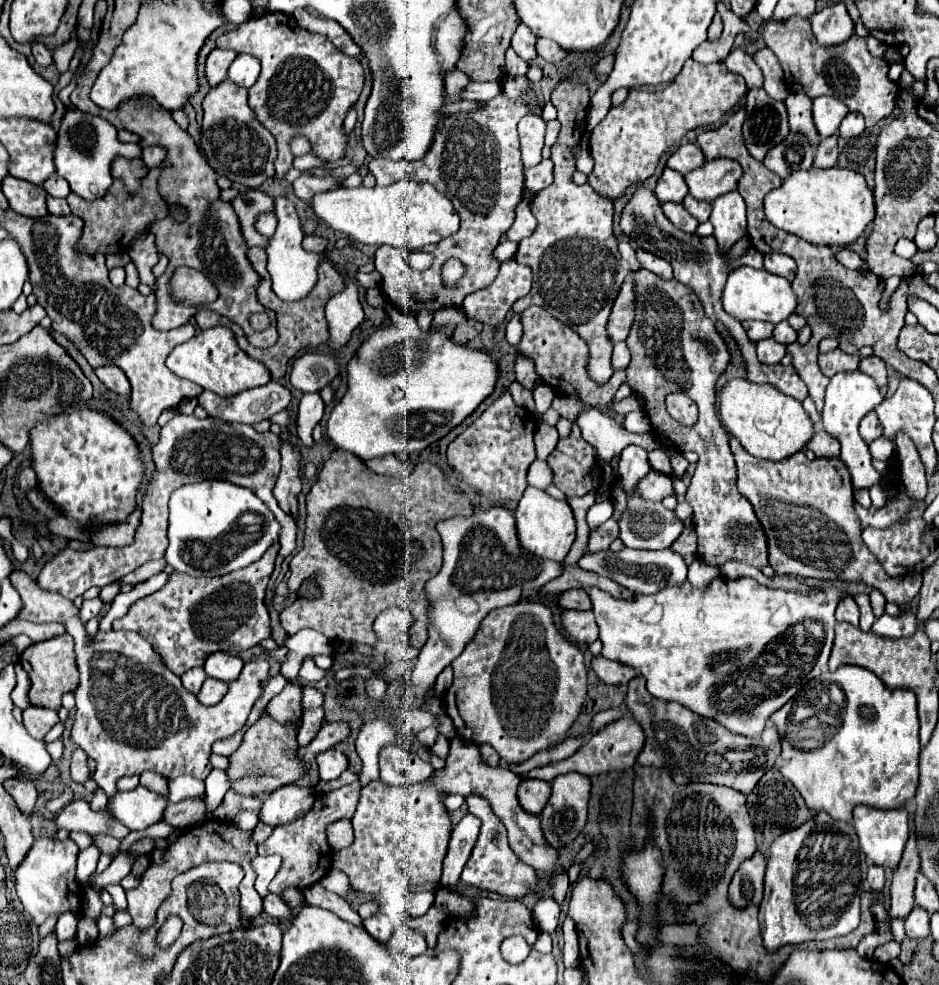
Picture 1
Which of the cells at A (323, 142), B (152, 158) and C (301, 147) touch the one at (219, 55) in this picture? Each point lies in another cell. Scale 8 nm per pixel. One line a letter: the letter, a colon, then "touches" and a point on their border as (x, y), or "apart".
A: touches (228, 49)
B: apart
C: apart

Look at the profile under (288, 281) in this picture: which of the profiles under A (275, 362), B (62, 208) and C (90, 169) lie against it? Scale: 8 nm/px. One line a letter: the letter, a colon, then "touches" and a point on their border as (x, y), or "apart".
A: touches (271, 283)
B: apart
C: apart

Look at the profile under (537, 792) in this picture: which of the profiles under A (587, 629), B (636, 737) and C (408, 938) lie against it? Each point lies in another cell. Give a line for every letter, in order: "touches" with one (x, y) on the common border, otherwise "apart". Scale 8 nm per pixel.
A: apart
B: touches (537, 778)
C: apart

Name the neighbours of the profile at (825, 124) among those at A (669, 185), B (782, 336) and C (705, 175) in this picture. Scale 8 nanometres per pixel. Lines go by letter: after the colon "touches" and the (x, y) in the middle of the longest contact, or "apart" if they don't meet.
A: apart
B: apart
C: apart

